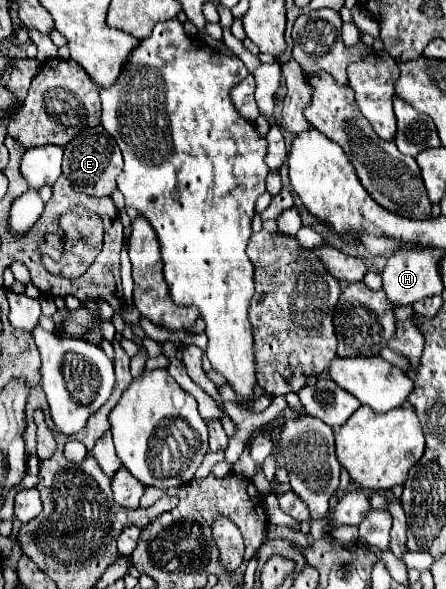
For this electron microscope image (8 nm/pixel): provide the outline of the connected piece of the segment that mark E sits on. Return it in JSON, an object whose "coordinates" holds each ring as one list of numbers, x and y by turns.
{"coordinates":[[103,126,83,130,83,134,75,136,63,152,63,176,71,182,75,192,101,198,111,196,117,190,117,176,123,170,123,158,117,142,103,130]]}

